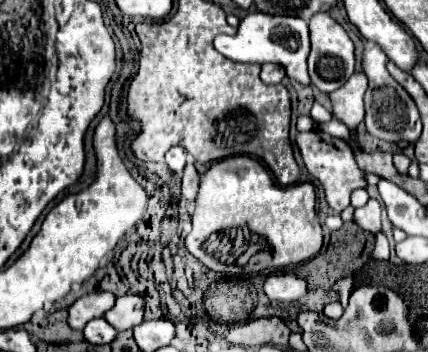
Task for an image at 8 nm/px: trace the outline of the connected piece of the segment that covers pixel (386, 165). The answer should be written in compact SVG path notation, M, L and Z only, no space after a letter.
M358 151L356 153L356 163L360 165L362 171L366 173L374 173L374 175L380 175L396 185L400 185L402 189L408 191L408 175L400 175L396 171L396 167L392 165L392 153L364 153L364 151Z

